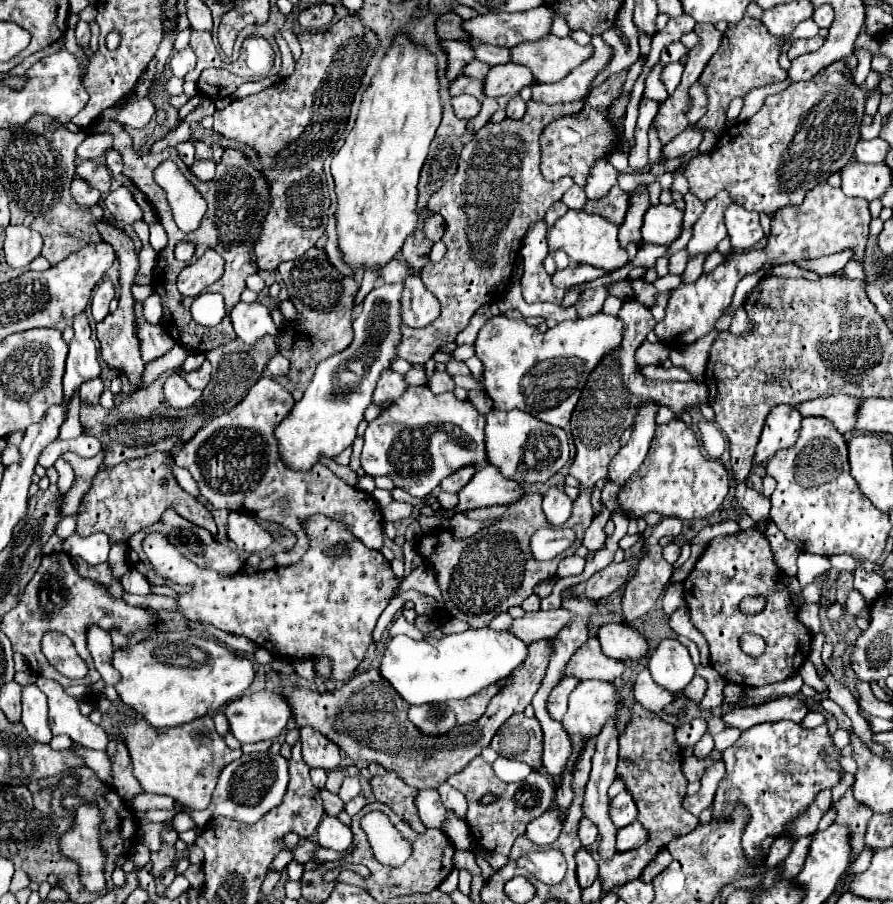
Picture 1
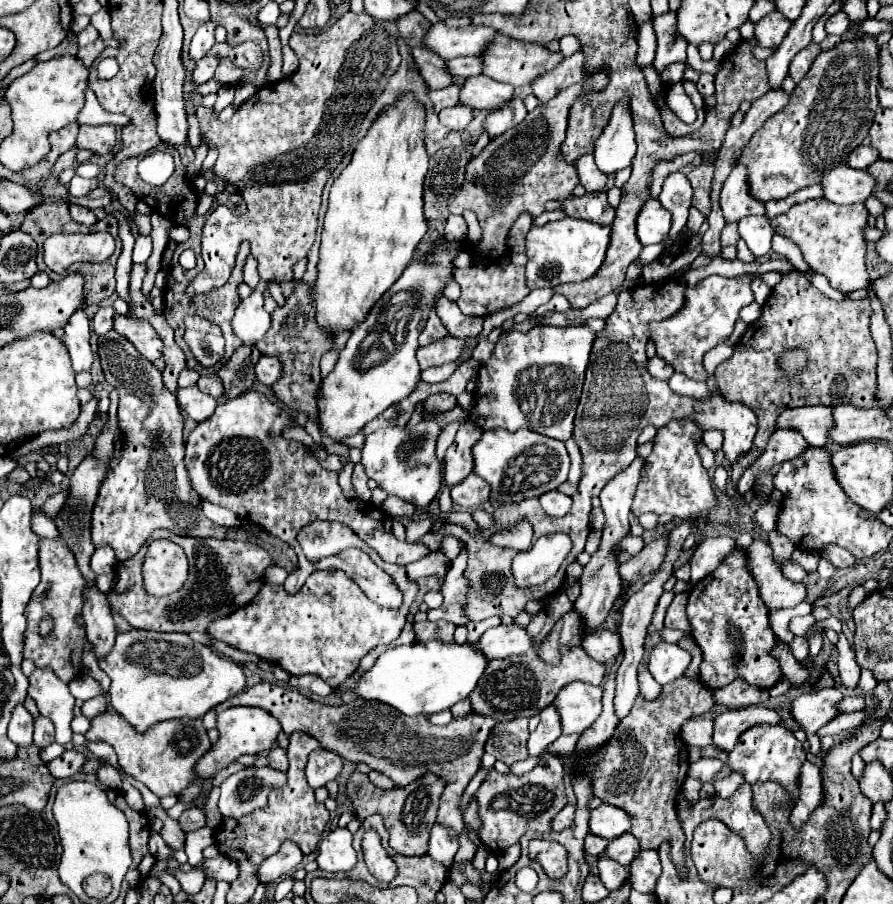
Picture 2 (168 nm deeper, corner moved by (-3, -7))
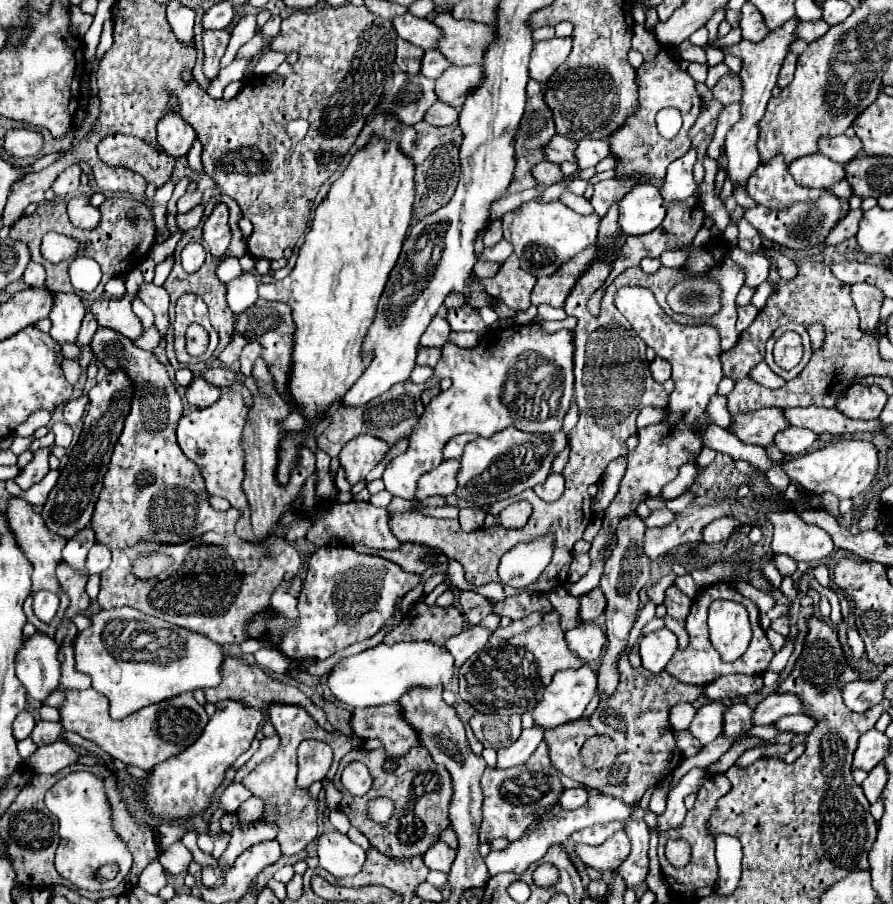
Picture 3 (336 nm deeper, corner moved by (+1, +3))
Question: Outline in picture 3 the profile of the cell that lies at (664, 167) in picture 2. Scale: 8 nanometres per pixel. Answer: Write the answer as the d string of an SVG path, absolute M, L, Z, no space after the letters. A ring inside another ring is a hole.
M632 173L632 175L626 175L626 177L614 177L614 179L608 179L608 181L600 181L594 185L594 195L592 195L592 207L594 211L604 217L608 213L608 209L614 205L614 203L620 203L622 197L638 183L646 183L642 179L640 173Z

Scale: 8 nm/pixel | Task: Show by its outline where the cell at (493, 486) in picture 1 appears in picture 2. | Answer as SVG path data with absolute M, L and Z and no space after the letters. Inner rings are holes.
M470 473L464 481L460 481L452 487L450 497L452 497L454 505L476 507L476 505L488 501L488 487L484 487L484 481L478 475Z

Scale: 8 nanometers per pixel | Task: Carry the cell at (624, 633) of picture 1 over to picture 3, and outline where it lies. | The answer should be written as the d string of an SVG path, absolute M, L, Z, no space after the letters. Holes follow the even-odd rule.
M580 623L578 627L566 631L566 643L580 659L590 663L600 657L606 637L596 623Z

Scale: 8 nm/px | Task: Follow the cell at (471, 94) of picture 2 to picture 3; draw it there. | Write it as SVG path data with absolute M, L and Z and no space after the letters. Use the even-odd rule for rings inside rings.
M480 65L450 67L448 71L442 73L440 79L436 79L436 95L444 103L460 107L482 79L484 79L484 67Z

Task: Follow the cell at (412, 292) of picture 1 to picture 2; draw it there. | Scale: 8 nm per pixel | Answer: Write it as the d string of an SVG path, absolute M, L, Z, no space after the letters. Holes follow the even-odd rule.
M432 311L432 315L428 317L428 323L426 323L426 327L424 327L422 335L420 335L420 345L422 345L422 347L424 347L424 345L430 345L430 343L434 343L434 341L444 339L446 335L448 335L446 327L444 327L442 321L438 319L436 311Z

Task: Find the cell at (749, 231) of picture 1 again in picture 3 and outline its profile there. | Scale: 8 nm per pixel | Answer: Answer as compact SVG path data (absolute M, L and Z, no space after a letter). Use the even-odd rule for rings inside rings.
M822 195L820 201L816 203L794 203L790 209L782 209L782 211L772 211L766 207L754 207L746 211L746 221L750 225L754 225L760 235L766 241L772 243L784 243L784 247L788 249L800 249L800 251L808 251L812 247L818 247L820 241L830 233L830 229L834 229L838 217L840 217L840 199L836 195Z

